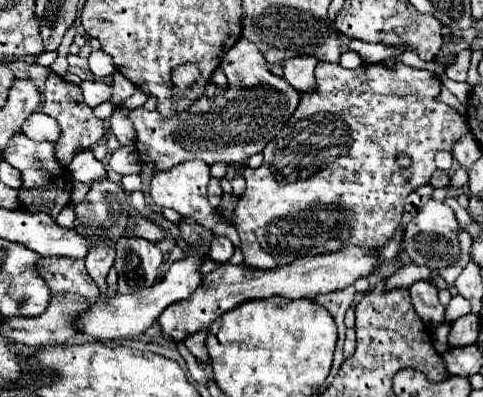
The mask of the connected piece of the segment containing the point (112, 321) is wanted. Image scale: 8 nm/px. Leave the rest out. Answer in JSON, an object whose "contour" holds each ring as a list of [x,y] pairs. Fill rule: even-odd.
{"contour":[[[195,246],[195,250],[191,254],[187,254],[183,260],[173,262],[169,266],[167,276],[161,282],[153,284],[151,288],[145,288],[143,292],[129,294],[129,296],[115,294],[113,298],[99,300],[97,304],[91,304],[87,308],[87,312],[81,314],[75,320],[77,332],[87,334],[87,336],[91,336],[95,340],[117,340],[117,338],[127,338],[127,336],[139,336],[139,334],[143,334],[159,318],[159,314],[169,304],[185,300],[201,284],[201,272],[199,272],[201,260],[203,258],[199,256],[199,246]]]}

